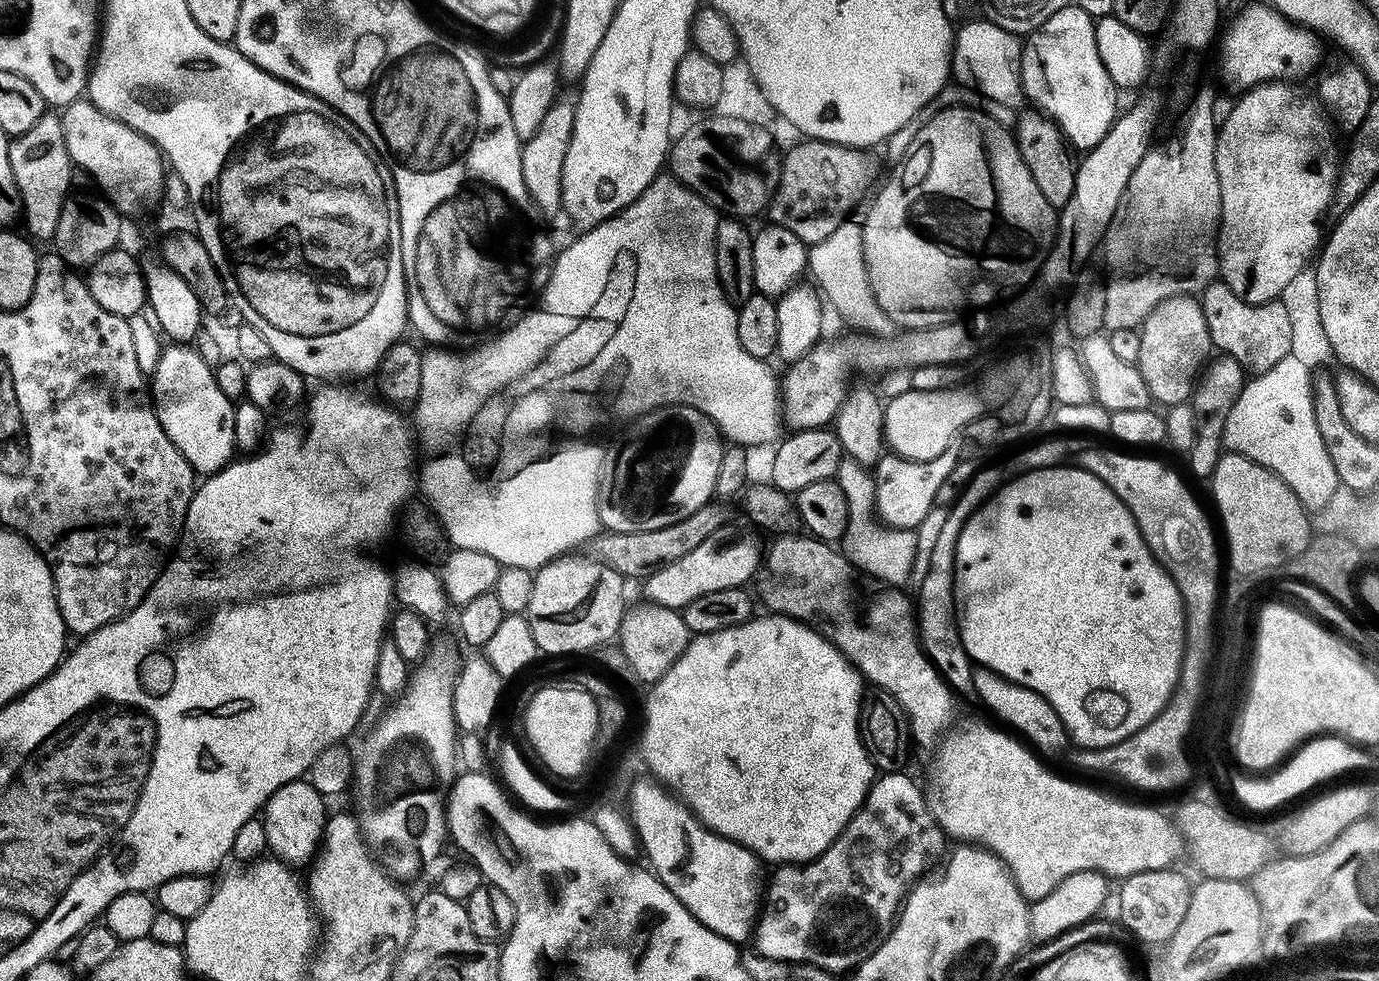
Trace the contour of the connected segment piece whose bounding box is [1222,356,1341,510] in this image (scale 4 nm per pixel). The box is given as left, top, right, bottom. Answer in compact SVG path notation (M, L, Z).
M1292 356L1282 358L1270 370L1253 375L1245 383L1242 394L1238 394L1230 418L1226 418L1222 444L1227 451L1250 458L1282 478L1305 509L1319 510L1341 487L1341 482L1318 434L1312 381L1310 369Z

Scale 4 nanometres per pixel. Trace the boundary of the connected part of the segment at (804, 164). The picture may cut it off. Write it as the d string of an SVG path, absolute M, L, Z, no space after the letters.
M811 138L801 139L801 144L796 144L792 149L787 153L786 151L782 156L782 163L780 166L780 180L776 183L776 193L772 196L772 200L768 204L766 209L766 216L769 216L767 219L773 224L782 226L783 228L789 228L794 230L794 234L798 234L798 238L801 240L805 246L811 246L818 242L822 242L824 238L833 234L834 230L838 229L838 226L842 225L842 222L846 219L849 219L853 215L856 203L863 198L864 195L867 197L869 195L868 187L872 184L872 164L868 161L869 153L867 151L851 148L845 144L832 144L829 140L814 140Z

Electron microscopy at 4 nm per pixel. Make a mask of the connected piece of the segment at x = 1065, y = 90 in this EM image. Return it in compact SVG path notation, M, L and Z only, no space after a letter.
M1069 2L1058 14L1050 14L1042 26L1027 37L1021 54L1021 82L1024 87L1025 97L1044 115L1051 118L1060 127L1069 145L1076 150L1087 150L1098 146L1102 138L1110 130L1118 115L1116 108L1116 84L1106 74L1106 66L1102 66L1102 58L1098 58L1098 42L1094 42L1096 20L1086 10L1080 8L1079 3Z

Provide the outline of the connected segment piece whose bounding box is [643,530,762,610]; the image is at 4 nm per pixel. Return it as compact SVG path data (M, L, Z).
M728 531L716 532L706 538L706 542L701 542L696 549L690 550L690 554L678 558L678 562L670 562L655 569L643 581L643 599L663 608L682 610L687 604L694 602L694 598L702 598L702 594L714 594L727 588L747 585L747 580L757 575L762 562L761 553L748 552L744 556L743 534Z

